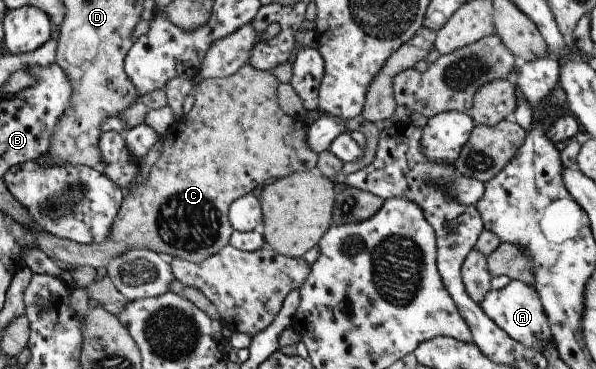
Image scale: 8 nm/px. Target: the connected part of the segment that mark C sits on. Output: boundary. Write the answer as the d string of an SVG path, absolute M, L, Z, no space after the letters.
M247 63L226 78L207 78L197 83L193 107L181 118L183 127L175 127L175 135L161 137L163 152L151 167L147 181L139 180L123 192L124 200L108 239L147 248L169 259L199 263L230 243L234 229L228 211L236 199L251 194L265 181L315 170L318 154L306 142L307 124L281 109L276 94L279 84L273 72L255 69Z

